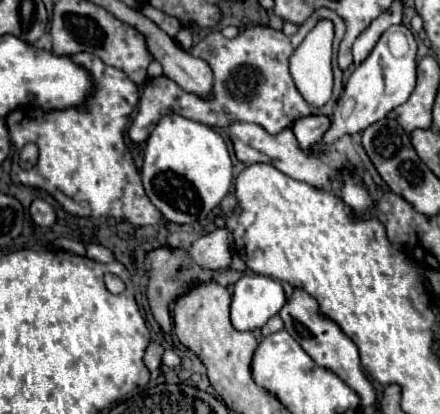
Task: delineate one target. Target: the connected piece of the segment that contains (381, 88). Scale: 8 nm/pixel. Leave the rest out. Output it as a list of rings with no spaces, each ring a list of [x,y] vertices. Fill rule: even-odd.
[[[392,26],[388,28],[378,44],[374,46],[374,50],[368,54],[366,60],[362,60],[356,70],[352,72],[352,76],[348,78],[346,82],[346,88],[344,88],[344,94],[342,94],[342,100],[348,100],[352,98],[356,102],[354,110],[350,112],[350,116],[344,116],[342,118],[342,106],[338,106],[338,110],[334,112],[334,120],[332,120],[332,126],[330,130],[326,132],[324,136],[324,142],[326,144],[332,144],[336,138],[340,138],[342,134],[356,134],[356,132],[362,132],[364,128],[368,128],[370,124],[382,120],[388,112],[392,112],[396,106],[404,104],[408,100],[408,96],[412,94],[412,90],[416,88],[416,42],[414,42],[414,36],[412,32],[406,28],[406,26]],[[392,32],[404,32],[408,42],[410,42],[410,50],[402,56],[402,58],[396,58],[390,54],[388,50],[388,36]]]

